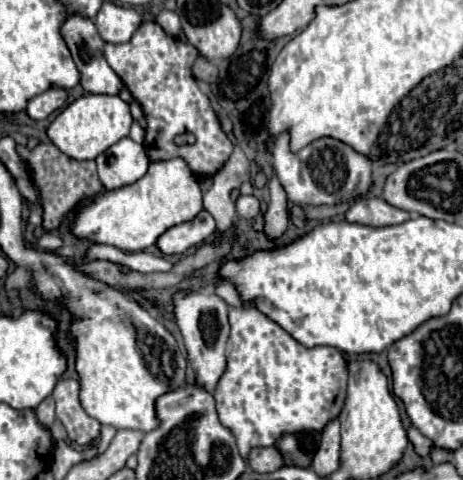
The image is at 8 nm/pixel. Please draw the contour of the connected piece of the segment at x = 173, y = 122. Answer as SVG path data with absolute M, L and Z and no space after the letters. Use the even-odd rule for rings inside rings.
M145 21L135 31L131 41L121 44L105 43L103 52L113 71L123 79L125 87L131 91L133 99L139 101L145 119L145 151L151 161L165 161L173 157L185 159L193 175L211 177L215 175L233 151L233 143L221 131L217 115L209 103L209 97L199 89L193 79L193 61L197 59L195 47L167 35L155 21ZM183 133L193 133L197 137L195 145L177 147L175 137Z

